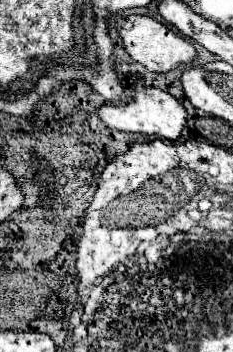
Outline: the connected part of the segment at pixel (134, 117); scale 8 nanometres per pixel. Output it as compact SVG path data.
M141 84L131 86L135 90L135 96L125 102L125 104L101 104L95 112L97 118L107 126L123 132L137 132L145 136L155 136L155 138L165 138L165 140L177 140L181 136L181 130L187 122L187 112L179 100L175 100L169 92L157 90L157 88L147 88Z

